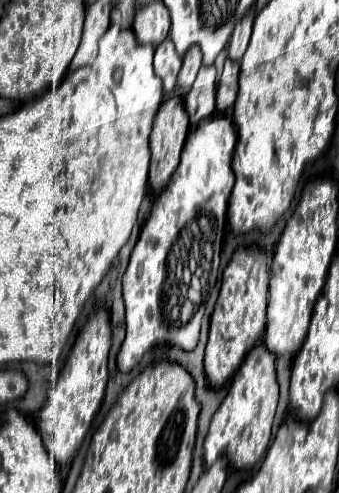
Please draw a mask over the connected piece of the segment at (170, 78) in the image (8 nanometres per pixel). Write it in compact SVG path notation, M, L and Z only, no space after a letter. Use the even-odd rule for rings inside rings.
M166 38L154 54L154 72L162 78L164 82L164 94L172 94L176 86L176 76L182 66L182 58L174 50L174 44L170 38Z

